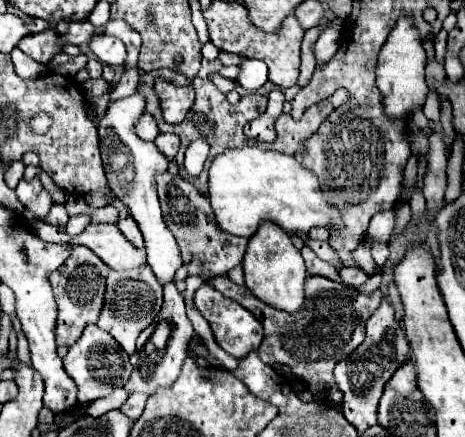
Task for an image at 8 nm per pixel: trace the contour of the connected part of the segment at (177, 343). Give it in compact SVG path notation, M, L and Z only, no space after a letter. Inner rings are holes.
M170 281L164 285L164 305L160 309L160 313L156 315L156 323L152 323L152 327L148 327L148 331L142 331L138 341L136 341L136 353L130 357L130 363L134 367L132 371L132 377L130 381L124 385L128 393L134 393L134 391L140 391L140 393L146 393L146 395L152 395L152 391L156 391L156 387L168 387L168 383L174 383L174 379L178 377L180 373L180 367L184 363L184 359L188 357L188 343L192 341L192 335L194 335L194 329L192 329L192 323L190 319L186 317L186 307L184 307L184 299L180 295L180 291L176 289L176 283ZM160 323L168 323L170 327L170 335L168 335L168 343L164 349L148 349L148 341L152 337L152 333L156 331L156 327Z

